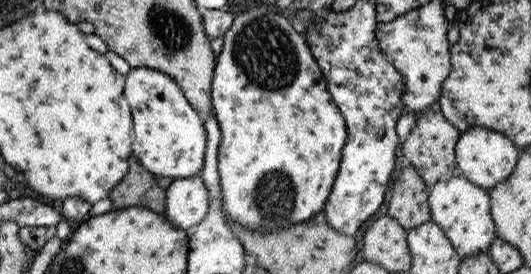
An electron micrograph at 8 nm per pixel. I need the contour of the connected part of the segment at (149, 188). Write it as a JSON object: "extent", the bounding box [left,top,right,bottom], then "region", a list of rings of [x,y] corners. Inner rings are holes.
{"extent":[108,155,164,213],"region":[[[132,155],[128,156],[128,169],[123,178],[108,192],[114,209],[142,206],[155,213],[164,213],[164,190],[157,185],[158,179],[147,172]]]}

